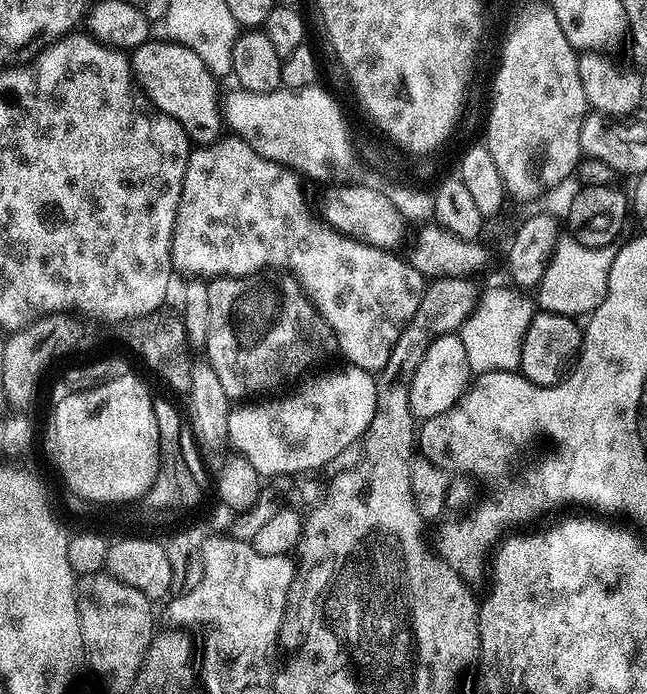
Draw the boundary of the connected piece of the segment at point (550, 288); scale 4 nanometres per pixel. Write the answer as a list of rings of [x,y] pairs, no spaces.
[[[561,235],[538,285],[539,307],[545,312],[573,318],[584,318],[591,314],[608,293],[610,266],[616,257],[616,249],[616,244],[601,248],[582,246],[582,242],[572,239],[571,235]]]

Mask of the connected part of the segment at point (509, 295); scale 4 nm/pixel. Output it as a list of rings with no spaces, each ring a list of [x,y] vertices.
[[[490,288],[479,295],[476,307],[464,320],[458,335],[466,349],[467,361],[475,375],[490,372],[517,371],[521,362],[522,342],[526,330],[530,330],[532,317],[538,308],[531,295],[520,293],[517,289]]]

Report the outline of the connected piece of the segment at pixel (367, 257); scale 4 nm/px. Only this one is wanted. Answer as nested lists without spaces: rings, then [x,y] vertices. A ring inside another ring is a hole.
[[[221,138],[215,140],[213,144],[202,144],[193,147],[188,154],[186,162],[186,174],[184,175],[184,185],[182,194],[178,202],[178,210],[174,218],[174,230],[172,231],[172,266],[177,273],[185,272],[188,278],[215,278],[217,276],[254,276],[263,273],[265,270],[283,270],[285,273],[296,277],[304,295],[308,297],[320,317],[328,323],[329,333],[334,337],[335,347],[340,347],[340,352],[345,356],[347,363],[354,368],[361,368],[373,374],[379,372],[382,366],[386,366],[386,358],[390,358],[390,350],[398,342],[398,334],[414,318],[418,310],[418,302],[422,298],[426,287],[426,277],[419,272],[407,259],[404,260],[395,251],[387,248],[375,248],[369,244],[363,244],[360,240],[355,240],[353,236],[344,236],[338,230],[334,230],[315,211],[308,209],[308,200],[304,197],[304,188],[301,177],[292,169],[284,167],[283,164],[262,158],[249,146],[245,140],[239,138]]]

